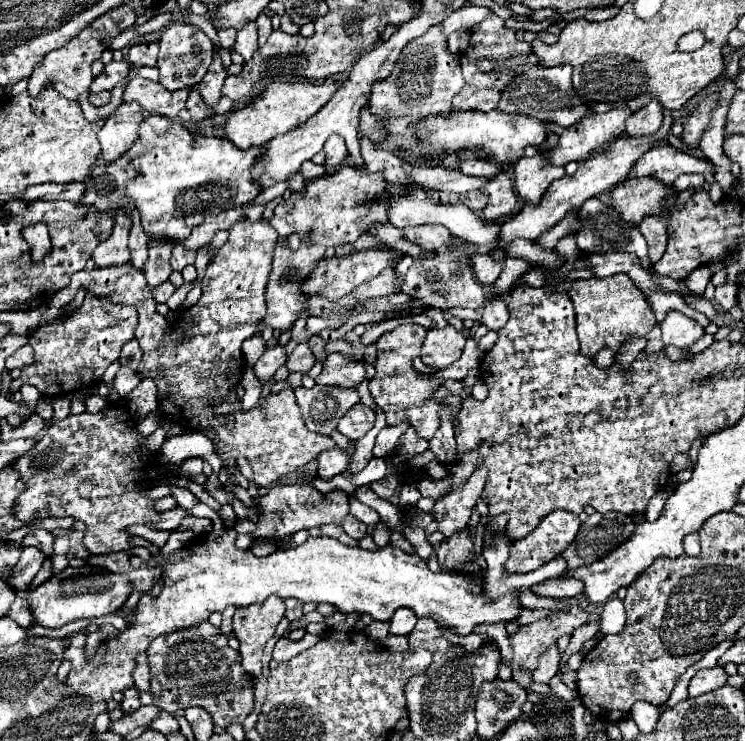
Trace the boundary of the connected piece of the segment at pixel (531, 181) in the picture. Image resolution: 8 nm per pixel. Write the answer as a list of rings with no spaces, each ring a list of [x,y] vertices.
[[[533,146],[525,148],[523,158],[515,164],[515,188],[517,194],[531,204],[537,204],[549,184],[565,176],[565,168],[543,162],[539,150]]]

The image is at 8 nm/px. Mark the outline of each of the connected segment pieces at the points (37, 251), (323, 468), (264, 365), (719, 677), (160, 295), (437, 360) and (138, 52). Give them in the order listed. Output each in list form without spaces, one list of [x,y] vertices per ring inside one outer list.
[[[33,224],[31,228],[23,228],[21,236],[29,244],[33,264],[35,262],[39,264],[47,256],[47,252],[51,252],[51,238],[49,238],[47,224]]]
[[[339,448],[325,450],[323,454],[317,456],[317,460],[319,460],[319,476],[325,478],[325,480],[331,478],[331,476],[337,476],[341,472],[345,472],[347,466],[349,466],[349,460],[347,460],[345,452],[339,450]]]
[[[275,346],[275,348],[271,348],[271,350],[265,350],[265,354],[263,354],[263,356],[255,362],[255,366],[253,366],[257,380],[259,380],[261,384],[265,384],[267,380],[271,380],[273,374],[275,374],[275,370],[277,370],[281,364],[285,364],[285,360],[287,360],[287,356],[285,356],[283,346]]]
[[[715,666],[715,668],[709,668],[709,670],[699,670],[689,682],[689,698],[717,690],[719,686],[725,686],[725,680],[727,680],[725,668]]]
[[[163,282],[157,290],[153,290],[153,298],[155,298],[157,302],[167,302],[169,296],[171,296],[175,290],[177,290],[177,288],[175,288],[171,282]]]
[[[447,326],[443,330],[439,328],[429,330],[421,346],[423,364],[433,368],[447,368],[461,356],[465,340],[467,340],[465,334],[457,332],[453,326]]]
[[[137,44],[129,50],[129,64],[139,66],[157,66],[157,44]]]

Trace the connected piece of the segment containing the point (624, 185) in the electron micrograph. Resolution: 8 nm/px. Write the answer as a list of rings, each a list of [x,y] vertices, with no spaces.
[[[631,178],[613,186],[611,206],[627,220],[629,224],[639,224],[643,216],[661,212],[661,200],[677,198],[675,188],[667,188],[653,178]]]

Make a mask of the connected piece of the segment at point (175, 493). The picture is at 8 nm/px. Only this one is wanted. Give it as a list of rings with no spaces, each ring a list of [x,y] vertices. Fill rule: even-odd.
[[[176,485],[172,486],[170,495],[175,498],[178,505],[185,509],[191,509],[199,503],[199,499],[194,496],[188,489],[181,488]]]

